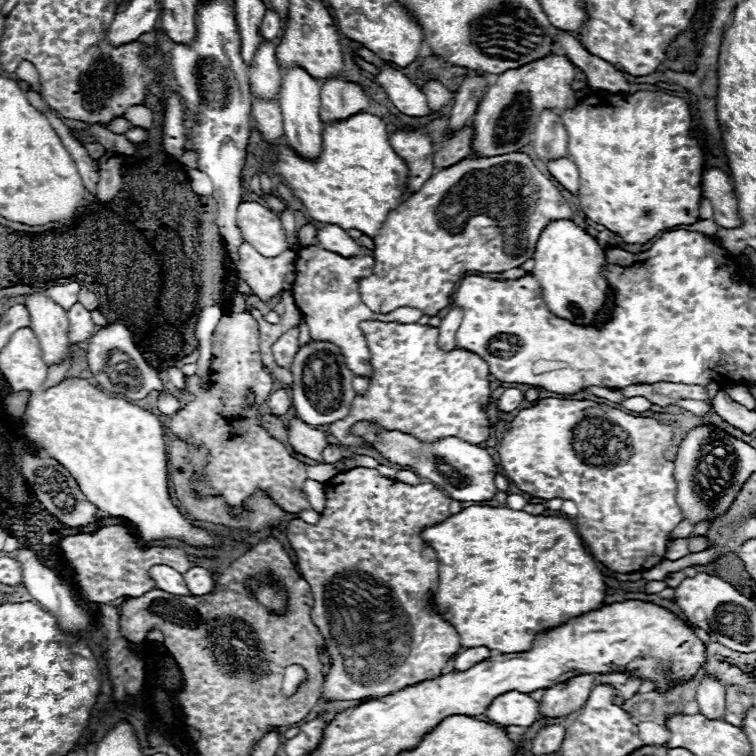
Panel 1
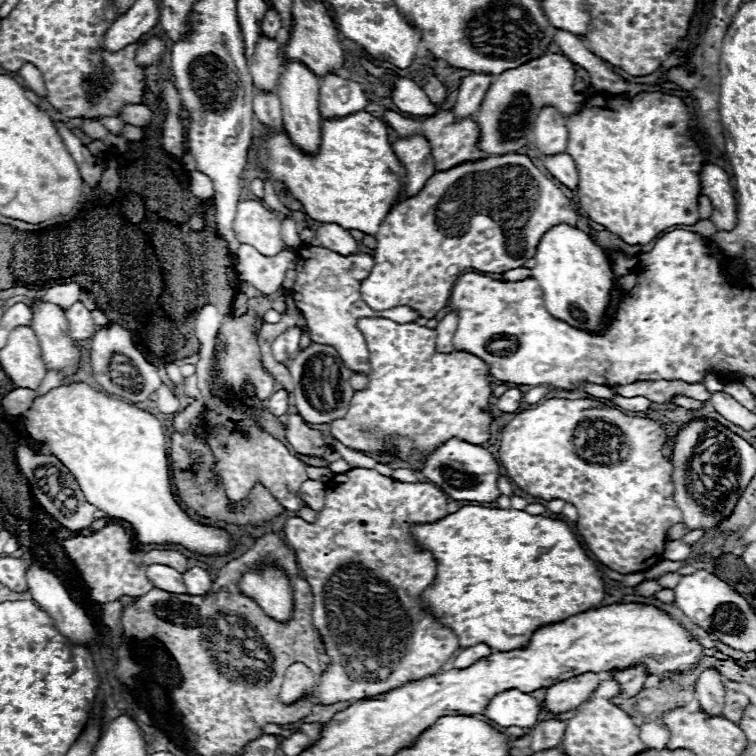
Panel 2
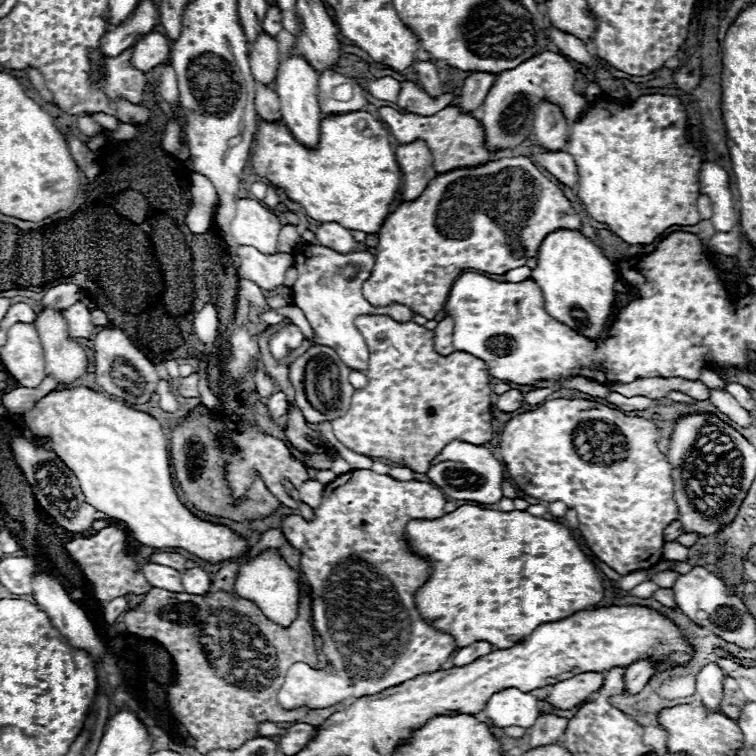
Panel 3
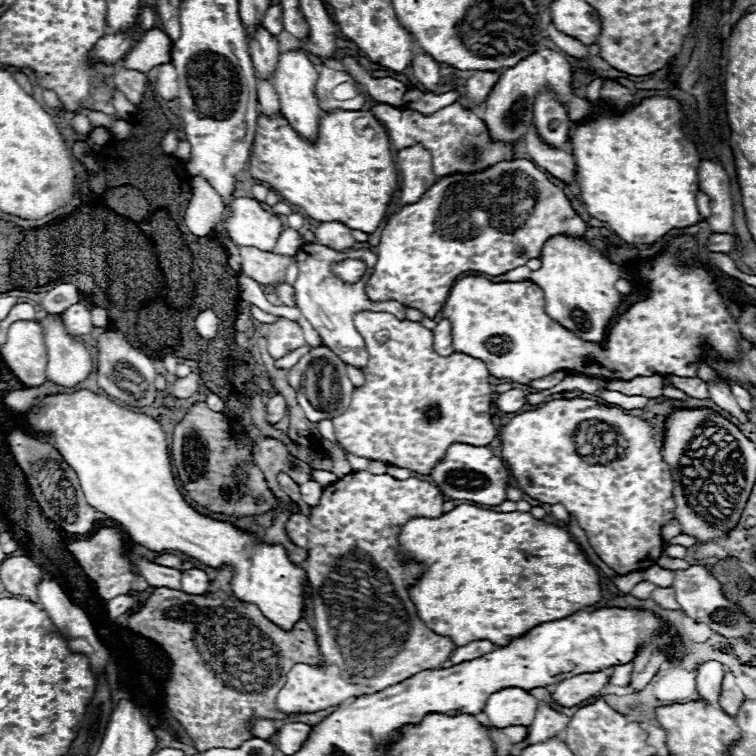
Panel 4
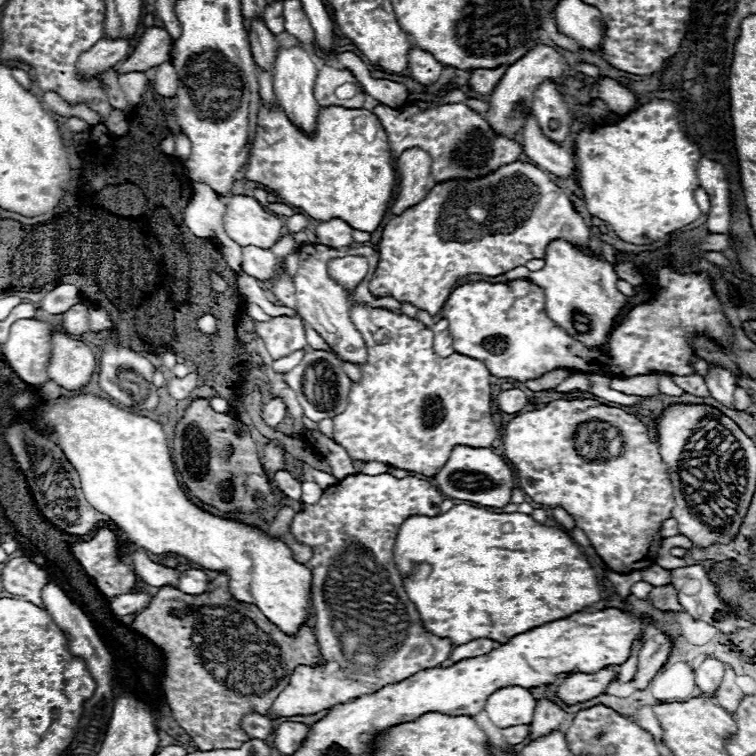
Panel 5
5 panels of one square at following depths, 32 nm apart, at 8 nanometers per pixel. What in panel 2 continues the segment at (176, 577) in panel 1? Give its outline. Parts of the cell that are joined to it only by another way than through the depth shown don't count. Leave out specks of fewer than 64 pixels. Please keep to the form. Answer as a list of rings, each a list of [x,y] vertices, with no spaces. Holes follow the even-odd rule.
[[[150,564],[146,568],[146,576],[160,590],[166,590],[166,592],[172,592],[172,594],[184,594],[186,592],[186,586],[182,582],[182,574],[176,572],[174,568],[170,568],[170,566]]]

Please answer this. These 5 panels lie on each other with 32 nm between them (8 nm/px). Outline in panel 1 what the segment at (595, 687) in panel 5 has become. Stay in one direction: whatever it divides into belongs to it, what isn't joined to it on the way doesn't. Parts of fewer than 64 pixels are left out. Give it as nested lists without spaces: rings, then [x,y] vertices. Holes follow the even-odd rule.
[[[580,674],[546,688],[544,698],[540,700],[540,716],[558,718],[566,716],[568,712],[576,712],[588,700],[594,686],[594,674]]]

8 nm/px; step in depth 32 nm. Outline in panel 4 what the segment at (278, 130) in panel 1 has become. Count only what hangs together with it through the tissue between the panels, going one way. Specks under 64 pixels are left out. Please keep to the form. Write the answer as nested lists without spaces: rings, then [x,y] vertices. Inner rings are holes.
[[[264,78],[258,80],[258,102],[260,102],[258,110],[264,114],[274,114],[280,110],[278,96],[276,96],[270,80],[264,80]]]

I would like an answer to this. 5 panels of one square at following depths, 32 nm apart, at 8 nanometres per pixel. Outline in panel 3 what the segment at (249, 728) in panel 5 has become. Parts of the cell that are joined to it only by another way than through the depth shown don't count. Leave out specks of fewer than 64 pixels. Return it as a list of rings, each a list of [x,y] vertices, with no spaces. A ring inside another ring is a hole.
[[[260,722],[258,724],[258,736],[278,736],[282,732],[280,724],[274,722]]]

